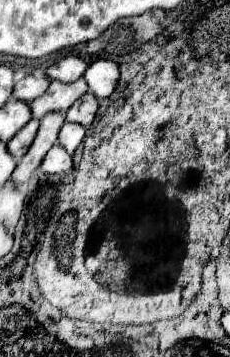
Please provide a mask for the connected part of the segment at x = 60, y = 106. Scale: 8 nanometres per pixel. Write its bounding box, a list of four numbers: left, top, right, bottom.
[30,79,88,119]

